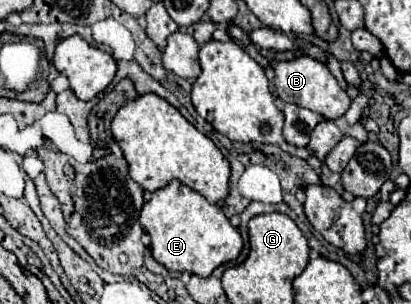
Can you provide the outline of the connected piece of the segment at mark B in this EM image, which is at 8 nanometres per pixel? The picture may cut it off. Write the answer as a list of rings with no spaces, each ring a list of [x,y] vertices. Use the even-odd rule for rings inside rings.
[[[307,55],[295,57],[293,61],[281,61],[275,65],[275,93],[285,103],[295,103],[295,105],[307,107],[327,119],[343,117],[351,105],[351,97],[331,75],[331,71],[327,69],[327,63],[307,57]]]

